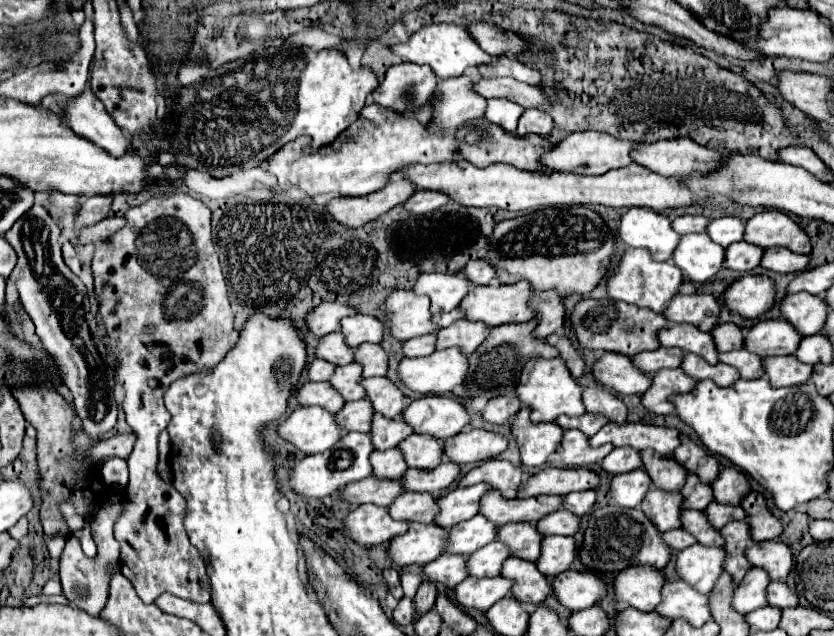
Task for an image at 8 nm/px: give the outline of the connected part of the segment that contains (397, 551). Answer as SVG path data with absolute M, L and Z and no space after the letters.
M414 522L410 530L402 536L396 536L390 542L390 558L400 564L428 564L442 556L448 546L448 530L438 524L418 524Z

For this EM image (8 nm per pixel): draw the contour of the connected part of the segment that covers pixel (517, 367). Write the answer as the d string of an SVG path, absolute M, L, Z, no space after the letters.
M530 320L522 324L502 324L502 326L492 328L488 340L480 344L480 348L470 356L470 370L468 370L464 384L472 398L474 396L494 398L500 394L516 394L520 372L526 360L532 360L536 356L544 356L544 358L558 356L558 350L554 346L534 336L536 326L538 326L538 320Z

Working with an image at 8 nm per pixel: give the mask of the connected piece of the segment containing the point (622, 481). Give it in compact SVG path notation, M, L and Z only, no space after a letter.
M644 470L618 474L612 478L612 484L610 484L614 504L624 508L638 508L650 488L652 488L652 480Z

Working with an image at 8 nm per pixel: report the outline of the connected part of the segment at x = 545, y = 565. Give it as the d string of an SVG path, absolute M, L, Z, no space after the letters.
M546 536L542 544L540 562L536 562L536 566L550 578L568 570L576 556L578 548L572 536Z

